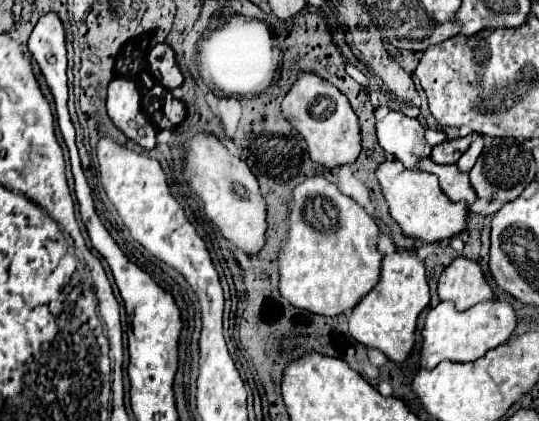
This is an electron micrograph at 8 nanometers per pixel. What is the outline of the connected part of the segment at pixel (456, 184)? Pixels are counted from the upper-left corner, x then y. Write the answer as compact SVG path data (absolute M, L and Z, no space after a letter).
M425 158L425 160L417 162L417 168L425 170L425 172L437 174L441 190L445 192L445 196L449 200L453 200L453 202L465 200L467 206L471 206L477 200L471 184L469 184L469 174L459 172L455 164L451 164L451 166L439 166L439 164L433 164L429 158Z

